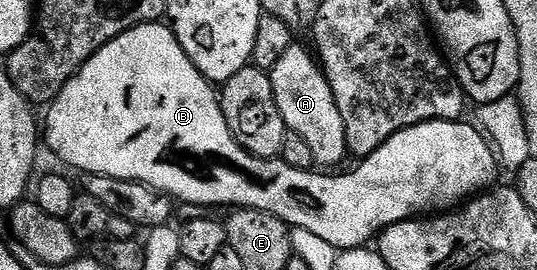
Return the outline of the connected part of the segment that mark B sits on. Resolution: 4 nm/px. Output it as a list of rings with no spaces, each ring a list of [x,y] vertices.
[[[156,22],[153,24],[142,24],[137,26],[133,30],[129,30],[125,34],[121,34],[117,38],[113,38],[113,42],[109,42],[105,46],[101,46],[101,50],[97,50],[97,54],[93,54],[93,58],[89,58],[89,62],[85,62],[85,66],[81,66],[81,70],[78,74],[68,82],[68,84],[63,87],[61,91],[57,94],[57,98],[52,100],[49,107],[46,109],[47,112],[47,124],[45,120],[45,144],[51,147],[51,152],[59,160],[64,160],[71,168],[76,168],[79,171],[79,174],[90,174],[93,176],[108,176],[109,178],[121,178],[122,180],[136,180],[142,184],[147,184],[151,188],[156,188],[158,192],[164,192],[169,197],[174,198],[176,201],[182,203],[193,203],[199,204],[201,207],[205,207],[208,210],[214,210],[214,208],[227,208],[226,210],[238,210],[241,208],[252,208],[253,210],[261,210],[265,214],[273,214],[277,218],[281,218],[285,223],[288,224],[291,228],[304,228],[309,230],[312,234],[317,234],[317,238],[322,238],[324,242],[329,242],[329,246],[333,246],[337,250],[346,250],[348,248],[361,248],[367,245],[370,245],[372,241],[378,237],[379,233],[384,232],[389,226],[393,226],[397,222],[402,220],[414,220],[416,218],[426,217],[428,214],[443,214],[448,210],[454,209],[456,206],[462,205],[464,202],[470,201],[472,197],[476,194],[482,193],[484,190],[490,189],[492,185],[496,183],[495,180],[495,168],[497,169],[497,157],[495,154],[494,148],[491,147],[486,136],[483,135],[482,131],[474,123],[463,124],[464,122],[456,122],[453,120],[430,120],[424,124],[418,124],[412,128],[402,128],[397,134],[393,134],[385,141],[384,144],[379,147],[376,152],[369,154],[368,156],[362,157],[358,161],[359,164],[356,166],[352,172],[347,172],[344,176],[331,176],[335,174],[328,174],[323,170],[312,170],[306,172],[305,170],[297,170],[293,166],[289,166],[281,158],[276,158],[273,160],[263,160],[259,156],[254,156],[252,152],[246,152],[237,141],[233,138],[233,134],[229,130],[229,126],[225,122],[225,114],[223,113],[223,105],[221,103],[220,97],[217,95],[216,89],[213,87],[210,80],[207,80],[202,76],[201,73],[197,70],[197,66],[193,66],[193,62],[189,58],[189,54],[185,54],[185,50],[181,46],[181,42],[177,42],[174,32],[171,31],[170,27],[166,23]]]

